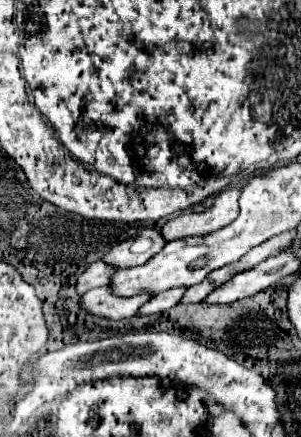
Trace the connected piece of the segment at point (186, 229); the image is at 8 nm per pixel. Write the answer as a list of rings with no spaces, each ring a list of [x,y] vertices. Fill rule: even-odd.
[[[226,188],[216,196],[216,202],[212,208],[208,208],[204,212],[192,212],[192,210],[182,212],[180,216],[176,216],[164,224],[160,234],[166,242],[212,234],[214,230],[220,230],[222,226],[228,226],[230,222],[236,220],[238,198],[240,198],[238,188]]]

